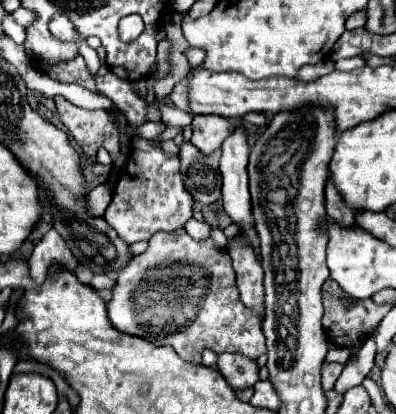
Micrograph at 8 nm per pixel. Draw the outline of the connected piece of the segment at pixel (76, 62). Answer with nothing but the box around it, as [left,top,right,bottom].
[29,56,97,92]

